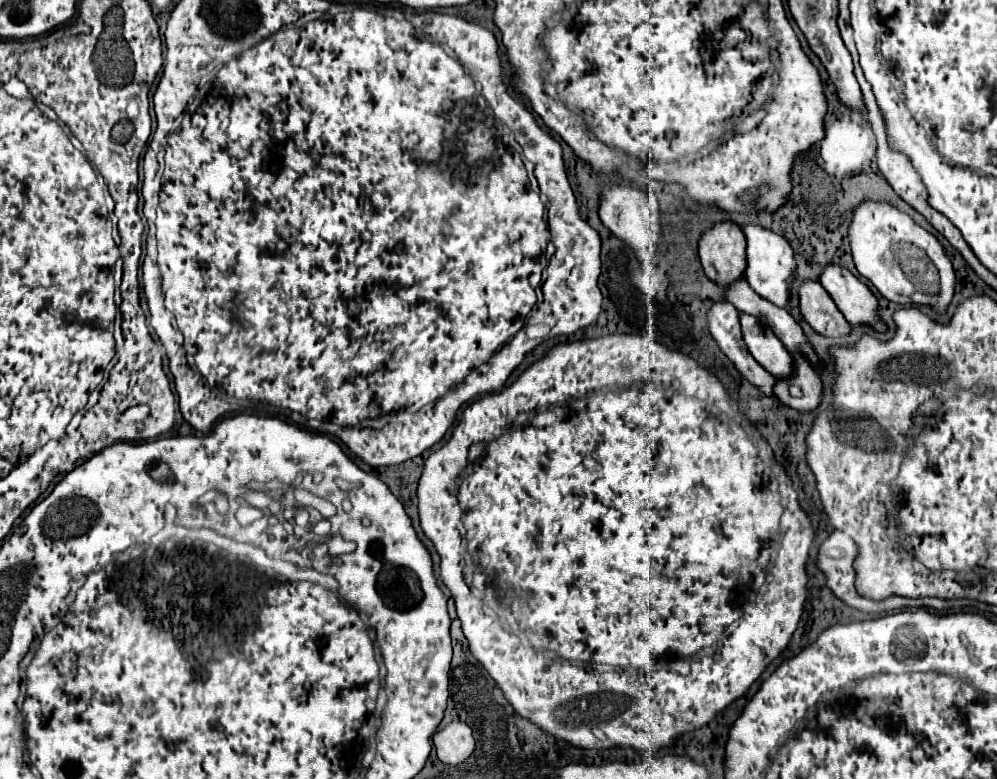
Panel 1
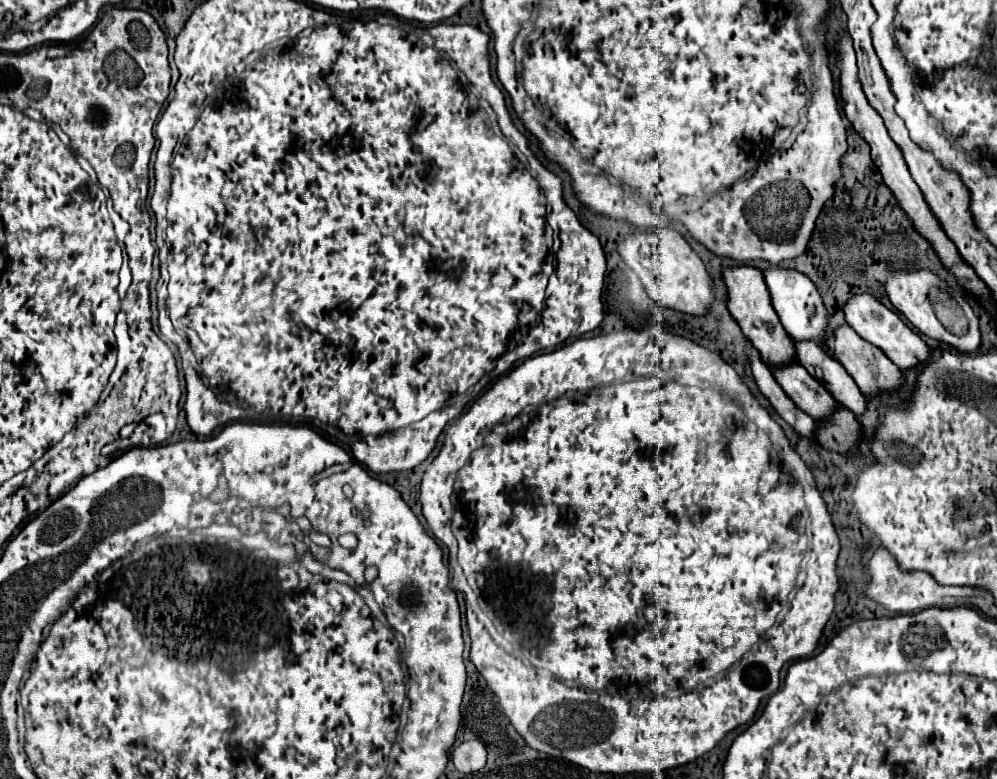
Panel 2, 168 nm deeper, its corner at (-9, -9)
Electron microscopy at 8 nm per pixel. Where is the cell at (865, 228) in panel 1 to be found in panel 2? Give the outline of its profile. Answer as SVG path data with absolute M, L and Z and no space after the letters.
M931 271L895 273L895 275L889 277L889 281L887 281L887 285L885 285L887 295L889 295L891 303L895 305L895 309L901 311L901 313L903 313L923 335L927 335L927 337L931 337L931 339L937 339L937 341L941 341L941 343L947 343L947 345L951 345L951 347L955 347L957 351L963 351L963 353L973 353L973 351L977 351L979 345L981 345L981 333L979 333L977 317L973 315L973 309L971 309L971 307L967 305L967 301L961 297L961 303L959 303L959 305L963 307L963 311L965 311L965 315L967 315L967 319L969 319L969 333L963 335L963 337L951 335L951 333L939 323L939 319L935 317L933 303L931 303L931 299L929 299L929 289L935 289L935 287L947 289L947 285L945 285L935 273L931 273Z

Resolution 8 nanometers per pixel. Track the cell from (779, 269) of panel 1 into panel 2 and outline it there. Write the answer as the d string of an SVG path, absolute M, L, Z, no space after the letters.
M769 269L765 271L765 283L771 293L773 307L781 319L781 325L795 341L815 341L819 345L825 343L825 329L827 329L827 309L821 301L819 291L815 289L813 281L797 271L783 271L783 269Z

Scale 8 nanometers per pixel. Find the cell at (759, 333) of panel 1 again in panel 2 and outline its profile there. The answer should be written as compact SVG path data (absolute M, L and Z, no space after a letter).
M799 363L787 365L781 369L773 369L773 377L783 387L783 391L791 397L795 405L799 405L813 419L827 417L833 405L839 405L833 395L807 373L807 369Z

